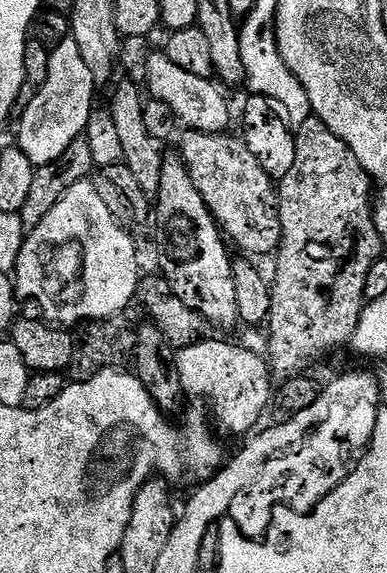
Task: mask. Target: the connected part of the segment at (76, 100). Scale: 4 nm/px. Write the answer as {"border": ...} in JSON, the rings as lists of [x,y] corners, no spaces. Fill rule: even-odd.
{"border":[[[66,38],[50,49],[49,56],[45,84],[38,90],[26,112],[20,115],[17,129],[17,146],[36,168],[55,162],[75,139],[82,137],[95,109],[93,100],[97,83],[78,51],[77,42]]]}

